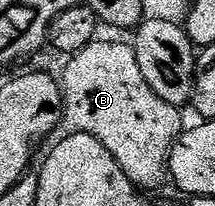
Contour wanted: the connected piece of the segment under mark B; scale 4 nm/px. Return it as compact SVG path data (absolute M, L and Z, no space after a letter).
M91 42L81 51L72 52L65 72L59 75L65 98L64 126L69 126L74 135L95 137L119 161L119 169L137 188L157 187L166 182L169 154L183 134L182 112L147 85L137 52L130 44L101 42Z

